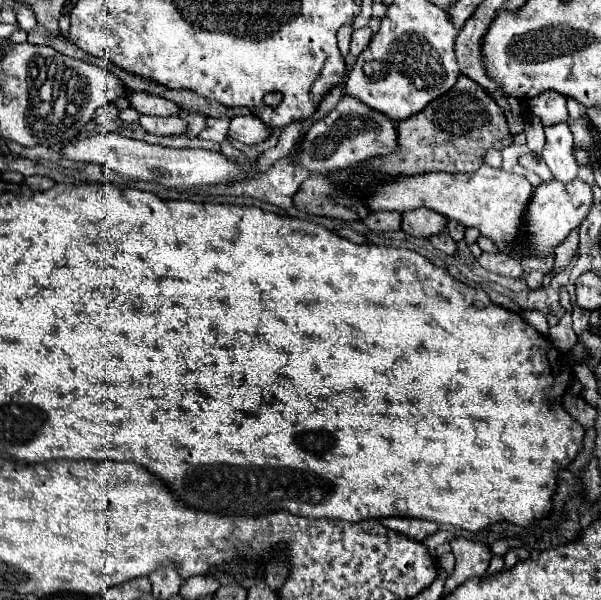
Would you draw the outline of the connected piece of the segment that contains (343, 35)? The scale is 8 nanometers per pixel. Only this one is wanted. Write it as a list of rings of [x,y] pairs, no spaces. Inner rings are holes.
[[[344,24],[344,26],[338,30],[338,48],[340,48],[340,52],[342,52],[344,58],[350,56],[350,50],[348,50],[350,36],[352,36],[352,24]]]

